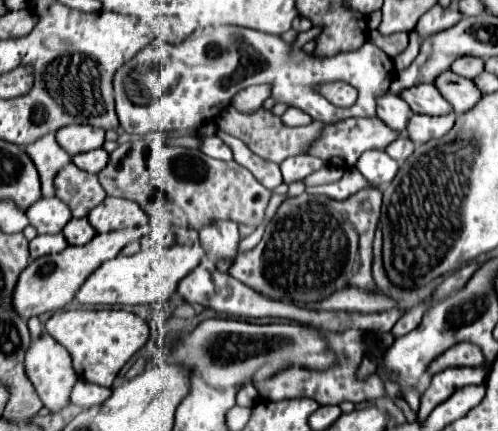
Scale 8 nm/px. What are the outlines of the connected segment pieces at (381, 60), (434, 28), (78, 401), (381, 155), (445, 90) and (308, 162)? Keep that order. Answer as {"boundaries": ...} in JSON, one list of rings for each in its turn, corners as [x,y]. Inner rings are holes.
{"boundaries":[[[[206,27],[202,31],[192,33],[180,45],[152,43],[144,47],[136,57],[124,63],[114,75],[114,95],[116,95],[116,113],[126,133],[138,133],[138,135],[146,135],[148,131],[186,131],[186,133],[192,131],[194,133],[202,125],[202,121],[216,119],[230,105],[234,95],[226,99],[226,91],[240,91],[250,85],[270,85],[272,91],[278,91],[278,95],[270,95],[276,103],[296,107],[308,113],[312,119],[338,123],[348,117],[374,117],[378,99],[388,91],[392,79],[394,79],[392,59],[370,42],[365,42],[364,47],[356,51],[344,51],[334,57],[314,57],[312,53],[306,53],[304,49],[298,49],[282,41],[278,35],[268,35],[246,27]],[[332,81],[346,81],[348,85],[360,89],[358,101],[348,109],[340,109],[328,103],[320,95],[318,87]]],[[[434,5],[430,11],[426,11],[420,17],[420,21],[416,25],[416,33],[418,33],[420,39],[426,39],[430,35],[436,35],[438,31],[454,27],[454,23],[458,23],[460,19],[462,19],[462,15],[454,7],[442,9],[440,5]]],[[[80,379],[72,389],[70,401],[82,409],[90,409],[96,407],[98,403],[104,403],[110,395],[112,395],[110,387],[98,387],[96,383],[86,383],[84,379]]],[[[366,151],[358,159],[356,169],[368,179],[372,187],[386,189],[398,171],[398,163],[386,155],[386,151]]],[[[444,71],[436,79],[434,85],[450,101],[450,105],[454,107],[454,111],[458,115],[470,111],[482,99],[482,91],[478,91],[478,87],[474,87],[472,79],[454,75],[452,71]]],[[[298,155],[298,157],[288,157],[286,161],[282,161],[282,177],[284,183],[294,183],[294,181],[302,181],[306,175],[318,171],[320,167],[324,167],[322,159],[312,157],[312,155]]]]}

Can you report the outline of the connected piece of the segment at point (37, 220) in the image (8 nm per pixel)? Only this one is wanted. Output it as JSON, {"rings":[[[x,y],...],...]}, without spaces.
{"rings":[[[42,197],[40,201],[36,201],[28,211],[26,211],[30,225],[36,227],[38,233],[62,233],[62,227],[66,227],[70,215],[70,209],[66,207],[66,203],[62,203],[58,197],[46,199]]]}

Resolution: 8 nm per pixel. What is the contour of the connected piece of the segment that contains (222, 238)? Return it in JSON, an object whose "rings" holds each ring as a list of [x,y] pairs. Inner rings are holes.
{"rings":[[[214,221],[200,231],[200,241],[212,257],[234,257],[238,247],[238,223],[234,221]]]}

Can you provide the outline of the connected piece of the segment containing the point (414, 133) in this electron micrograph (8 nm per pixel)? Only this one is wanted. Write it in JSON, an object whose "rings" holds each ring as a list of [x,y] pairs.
{"rings":[[[412,115],[406,127],[406,135],[414,143],[426,143],[430,139],[442,139],[452,125],[456,115],[442,115],[442,117],[430,117],[430,115]]]}

